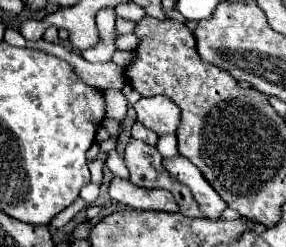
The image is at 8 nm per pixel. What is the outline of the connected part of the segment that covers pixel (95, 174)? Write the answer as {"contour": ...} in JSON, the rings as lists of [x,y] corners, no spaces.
{"contour":[[[96,159],[95,161],[88,163],[92,183],[98,185],[101,184],[102,181],[100,181],[100,175],[103,174],[103,168],[105,166],[105,163],[106,161],[103,159]]]}

